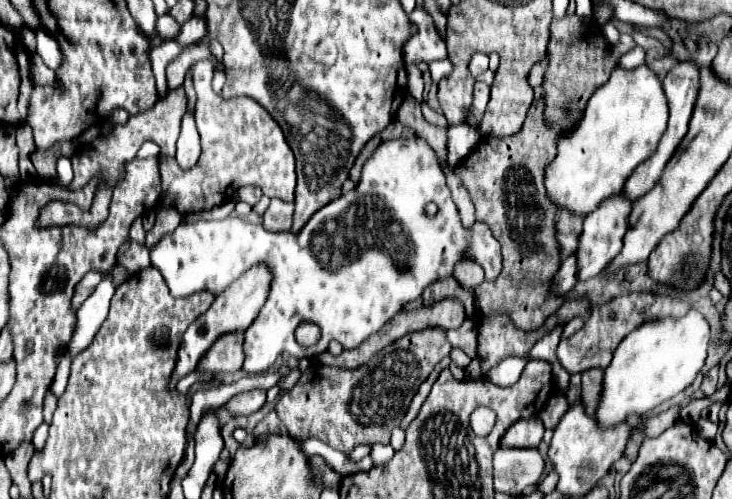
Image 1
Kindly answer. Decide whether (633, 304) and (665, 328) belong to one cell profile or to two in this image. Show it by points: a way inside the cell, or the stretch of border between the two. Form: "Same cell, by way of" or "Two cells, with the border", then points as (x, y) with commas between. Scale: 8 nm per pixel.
Two cells, with the border (604, 369), (609, 367), (613, 352), (616, 352), (617, 346), (625, 339), (625, 336), (639, 328), (643, 322), (666, 317), (683, 317), (692, 309)

